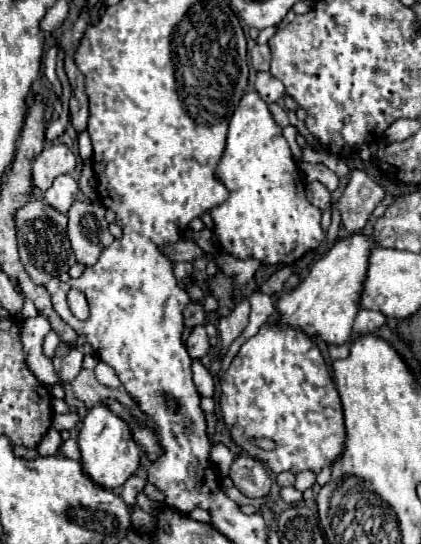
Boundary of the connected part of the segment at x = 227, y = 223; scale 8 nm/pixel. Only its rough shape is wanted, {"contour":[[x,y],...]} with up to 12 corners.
{"contour":[[257,92],[229,122],[211,210],[221,248],[293,264],[323,242]]}

